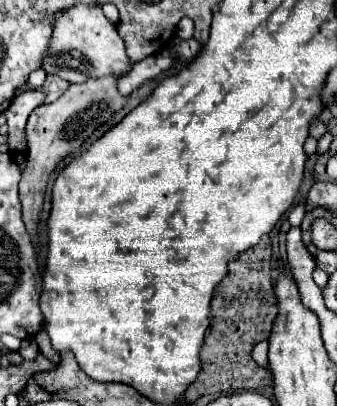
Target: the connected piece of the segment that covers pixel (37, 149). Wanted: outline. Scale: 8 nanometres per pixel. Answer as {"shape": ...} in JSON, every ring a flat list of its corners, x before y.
{"shape":[[102,77,102,79,86,81,82,85,70,85,60,99,56,99,54,103,44,103,30,113,24,129,28,141,28,165,22,171,20,201,22,201,24,223,32,237,36,235,36,223,42,209,42,195,50,173,56,169,62,157,78,151,84,139,96,127,100,127,106,119,110,119,118,109,124,107,126,97,122,97,116,91,116,81,118,77]]}

